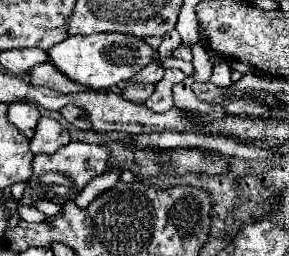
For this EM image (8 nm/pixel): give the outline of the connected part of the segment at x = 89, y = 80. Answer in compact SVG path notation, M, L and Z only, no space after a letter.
M118 32L66 38L62 44L54 44L54 48L50 48L48 52L50 62L64 76L68 76L72 82L82 84L90 90L106 90L116 86L122 80L132 78L140 68L152 62L152 56L154 52L144 40L128 34L118 34Z

